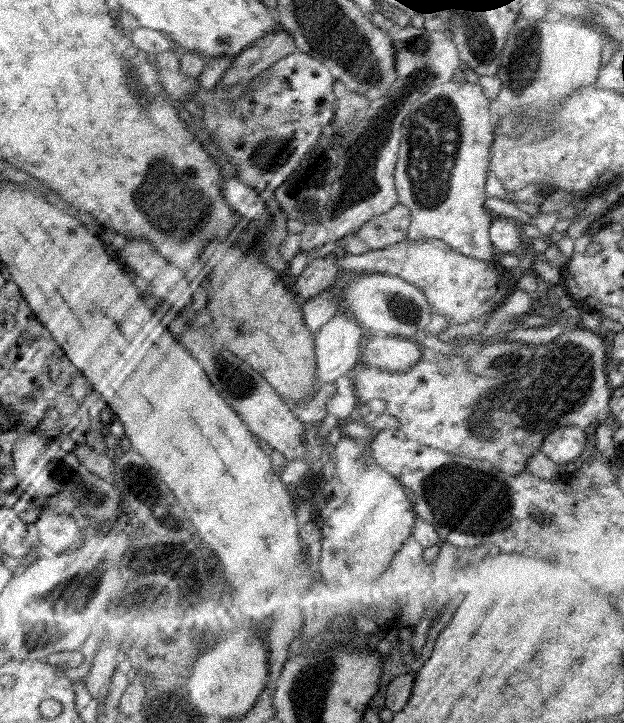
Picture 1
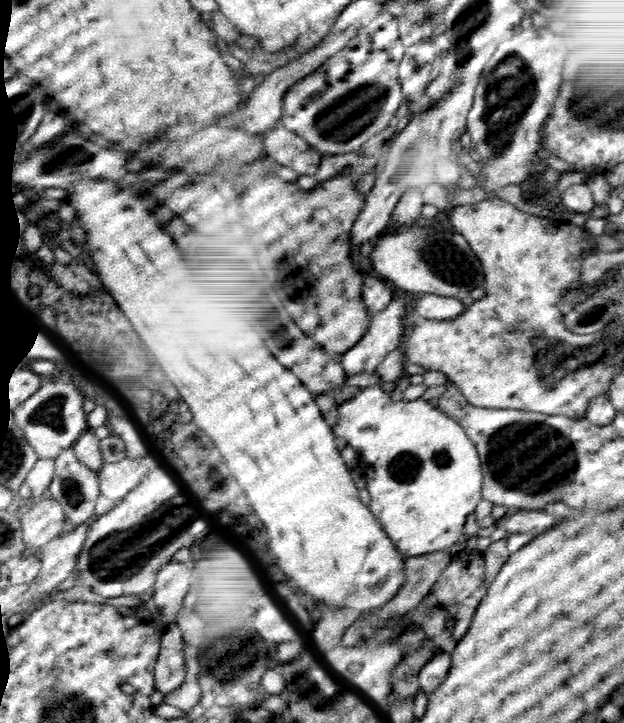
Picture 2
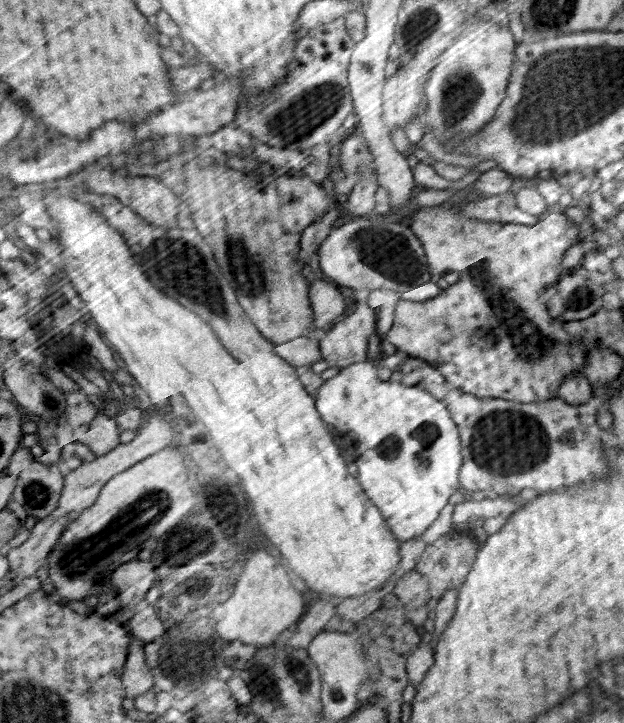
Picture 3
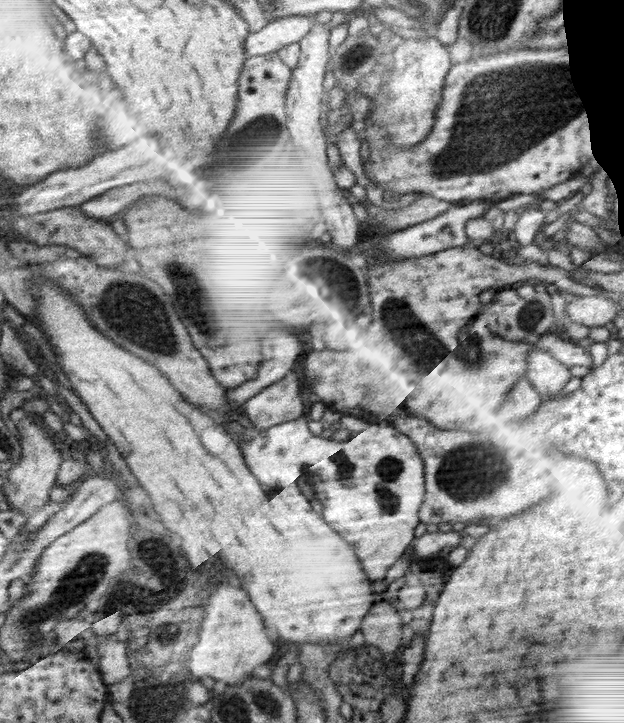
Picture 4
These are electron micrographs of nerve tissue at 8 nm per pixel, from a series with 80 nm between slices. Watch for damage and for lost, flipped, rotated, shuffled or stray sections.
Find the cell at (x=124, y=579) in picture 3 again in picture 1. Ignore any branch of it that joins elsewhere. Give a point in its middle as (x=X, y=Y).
(x=104, y=665)

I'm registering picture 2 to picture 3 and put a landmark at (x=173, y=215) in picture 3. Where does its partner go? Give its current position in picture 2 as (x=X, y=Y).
(x=218, y=217)

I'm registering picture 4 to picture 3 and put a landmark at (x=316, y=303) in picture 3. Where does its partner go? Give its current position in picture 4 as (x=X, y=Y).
(x=274, y=346)

